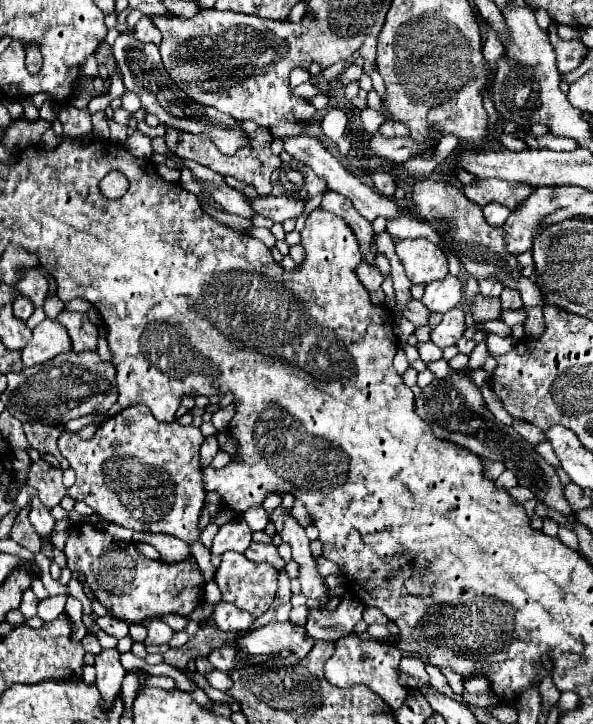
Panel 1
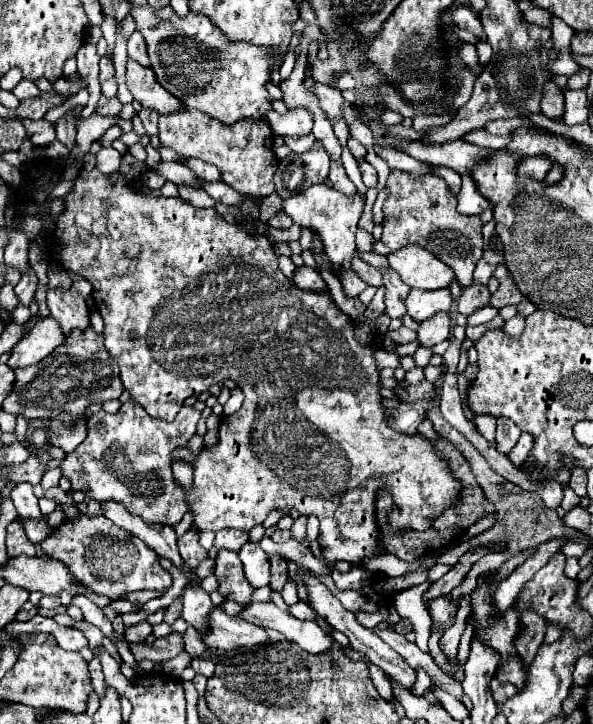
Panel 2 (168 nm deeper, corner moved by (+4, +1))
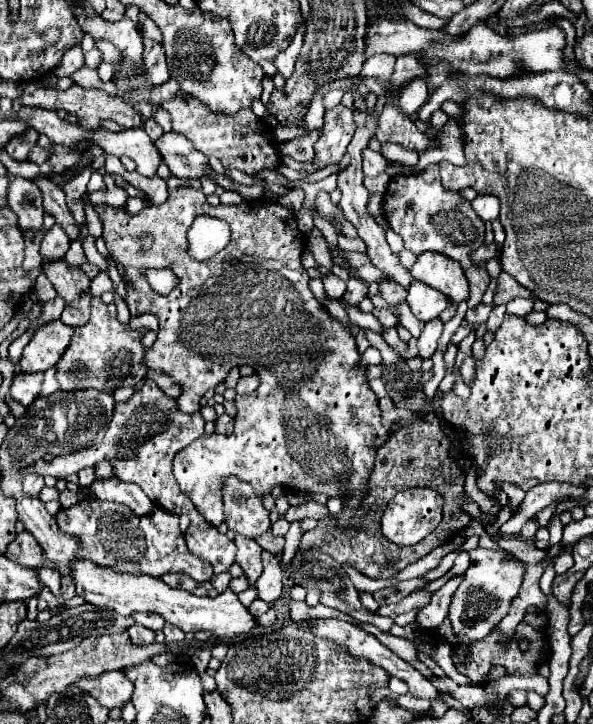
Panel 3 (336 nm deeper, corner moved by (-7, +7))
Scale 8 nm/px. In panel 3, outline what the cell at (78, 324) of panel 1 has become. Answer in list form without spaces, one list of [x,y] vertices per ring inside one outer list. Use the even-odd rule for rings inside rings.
[[[65,259],[43,263],[43,273],[45,273],[47,279],[53,283],[55,291],[57,291],[67,303],[71,303],[73,299],[77,299],[85,289],[91,287],[91,281],[89,281],[89,277],[81,271],[81,267],[67,265]]]

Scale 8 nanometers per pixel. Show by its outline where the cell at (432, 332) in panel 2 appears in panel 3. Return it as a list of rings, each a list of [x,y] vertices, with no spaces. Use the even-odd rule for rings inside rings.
[[[441,319],[425,323],[425,329],[419,335],[419,345],[417,345],[421,359],[431,359],[433,357],[433,353],[437,351],[437,341],[441,337],[441,331],[443,331],[443,321]]]

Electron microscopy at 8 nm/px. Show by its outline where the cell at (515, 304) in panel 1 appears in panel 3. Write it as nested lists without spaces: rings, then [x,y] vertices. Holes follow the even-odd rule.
[[[501,271],[501,275],[497,277],[497,291],[493,297],[493,305],[505,305],[515,297],[531,297],[531,293],[529,289],[519,285],[511,275]]]

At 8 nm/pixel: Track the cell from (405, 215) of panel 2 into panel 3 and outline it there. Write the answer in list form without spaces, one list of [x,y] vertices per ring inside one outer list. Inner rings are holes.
[[[429,165],[419,177],[393,177],[383,195],[383,215],[389,221],[391,229],[405,241],[405,247],[415,255],[421,255],[425,251],[437,251],[459,261],[463,269],[469,269],[473,265],[469,261],[469,253],[483,245],[483,221],[479,221],[471,203],[463,199],[459,191],[451,191],[441,185],[439,165]]]

